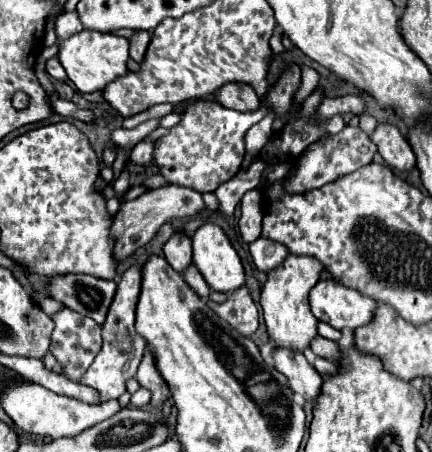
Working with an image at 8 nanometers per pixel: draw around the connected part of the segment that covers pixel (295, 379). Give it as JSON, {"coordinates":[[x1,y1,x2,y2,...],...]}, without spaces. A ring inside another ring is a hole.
{"coordinates":[[274,348,272,358,276,370,288,378,294,392,302,394,304,400,316,400,316,396,320,394,322,376,314,370,304,354,292,352,288,348]]}

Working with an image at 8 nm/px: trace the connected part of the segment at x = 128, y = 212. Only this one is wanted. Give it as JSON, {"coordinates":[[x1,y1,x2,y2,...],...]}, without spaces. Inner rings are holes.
{"coordinates":[[168,184,164,188,156,188,156,190,148,190,144,192,140,198,136,200,128,200,120,206,118,214,114,216,114,226,112,226,112,234,116,236,116,248,114,254,118,260,128,258,136,248,144,246,150,242,150,238,158,232,158,228,166,222,170,222,172,218,188,218,194,216,198,212,202,212,206,208,202,194,192,190,192,188,184,188,178,184]]}

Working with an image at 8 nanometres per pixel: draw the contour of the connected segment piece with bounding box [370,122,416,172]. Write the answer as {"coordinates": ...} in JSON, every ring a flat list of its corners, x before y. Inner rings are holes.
{"coordinates":[[388,122,378,124,376,130,370,134,370,138,374,140,380,156,388,166,398,168,402,172,416,168,416,156,396,126]]}

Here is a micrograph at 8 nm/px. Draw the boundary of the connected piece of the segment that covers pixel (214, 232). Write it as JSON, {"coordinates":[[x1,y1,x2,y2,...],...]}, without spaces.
{"coordinates":[[206,222,192,236,194,264,212,290,234,292,244,286,246,274,238,252,218,224]]}

